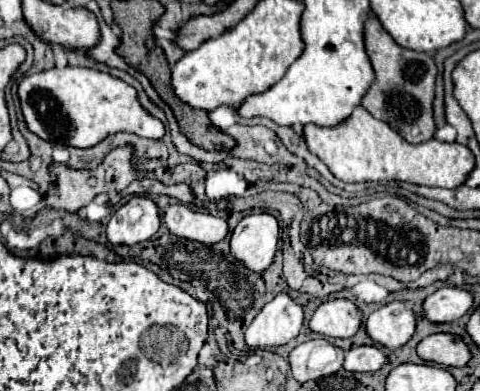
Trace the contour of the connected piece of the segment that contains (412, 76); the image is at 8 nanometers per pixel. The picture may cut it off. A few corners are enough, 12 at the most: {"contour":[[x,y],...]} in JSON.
{"contour":[[365,21],[361,105],[409,143],[433,137],[437,67]]}

